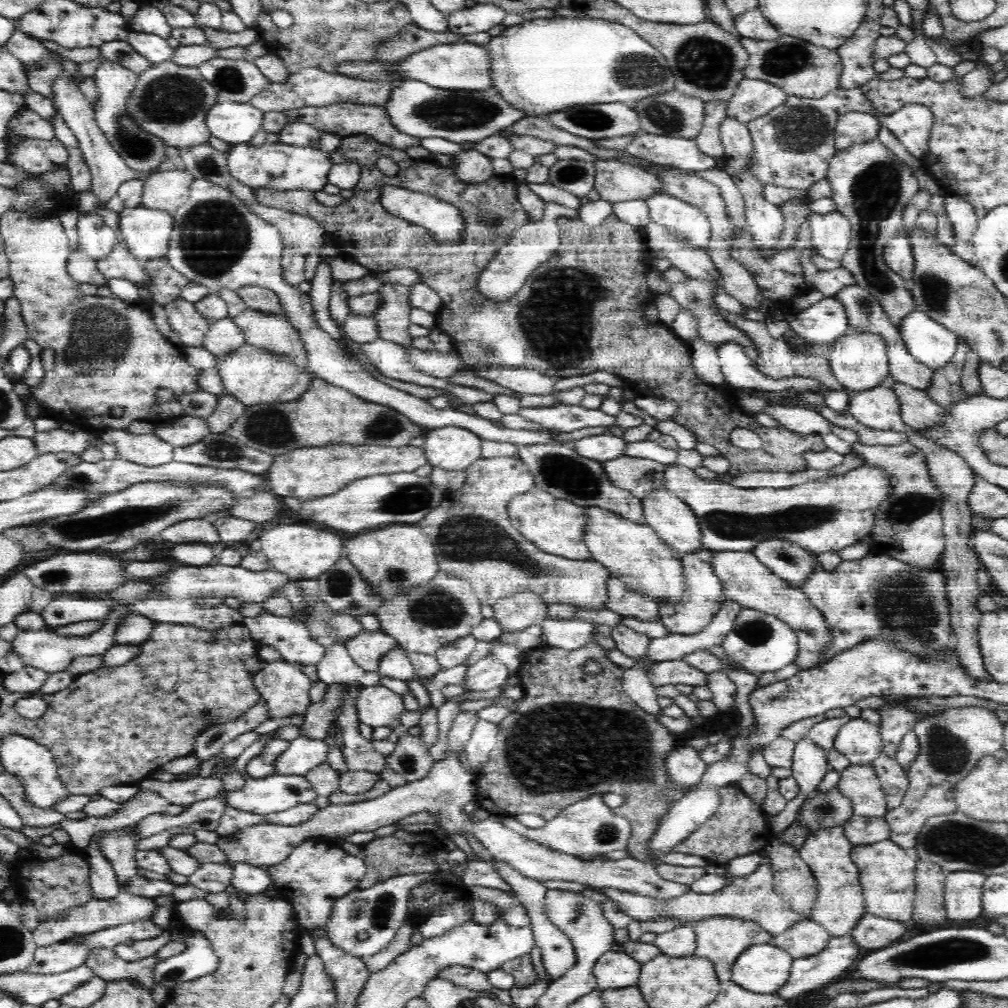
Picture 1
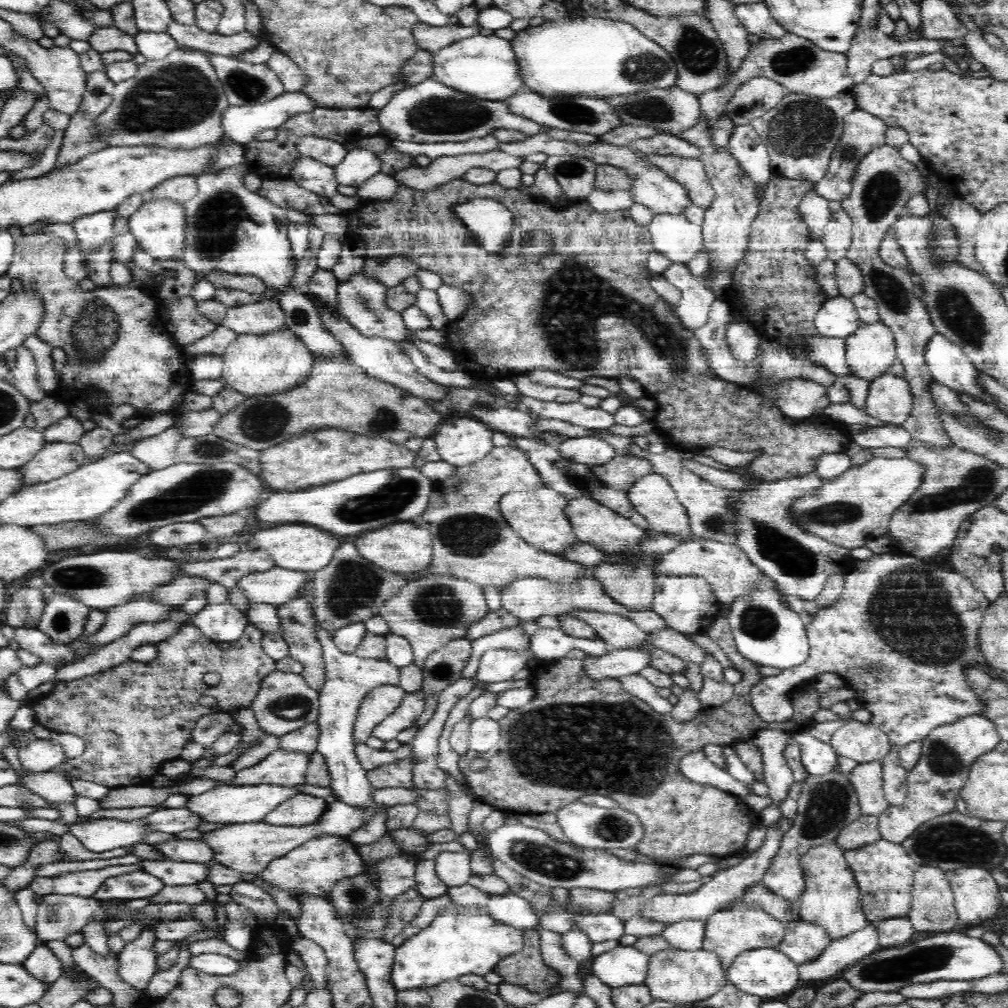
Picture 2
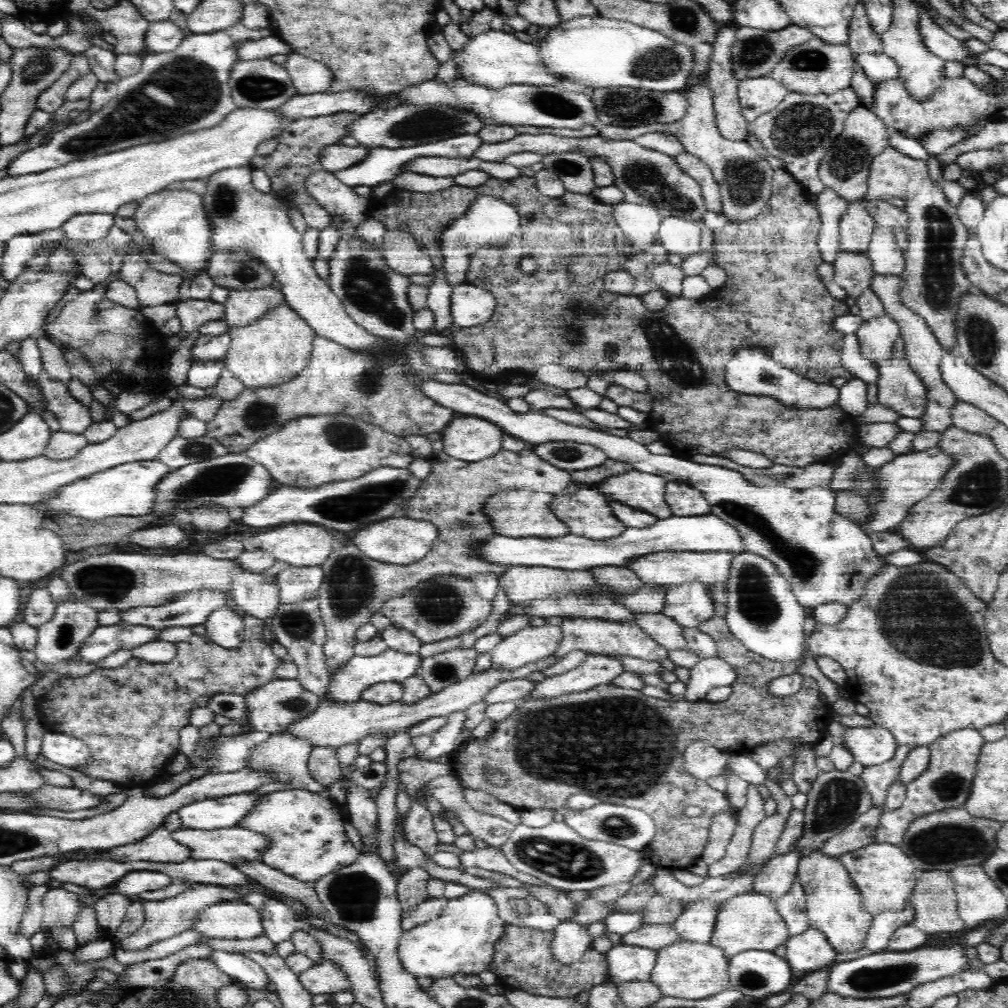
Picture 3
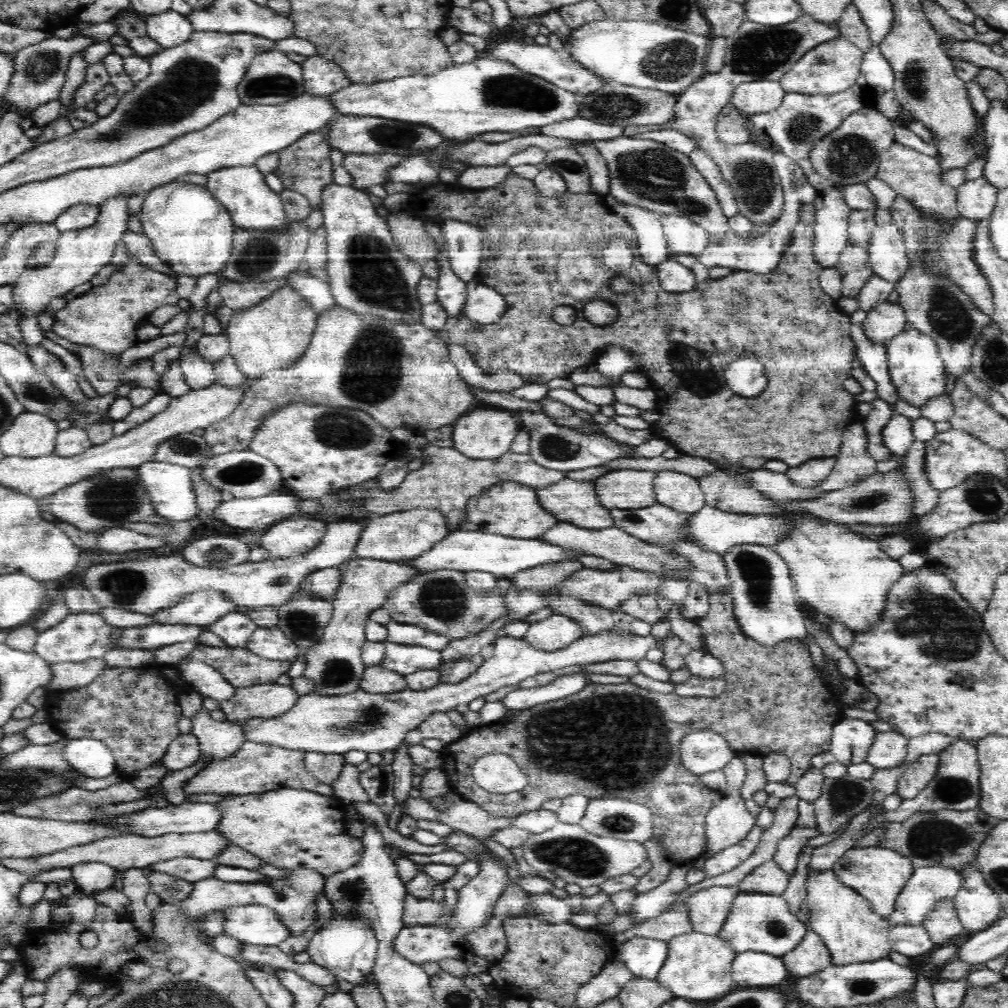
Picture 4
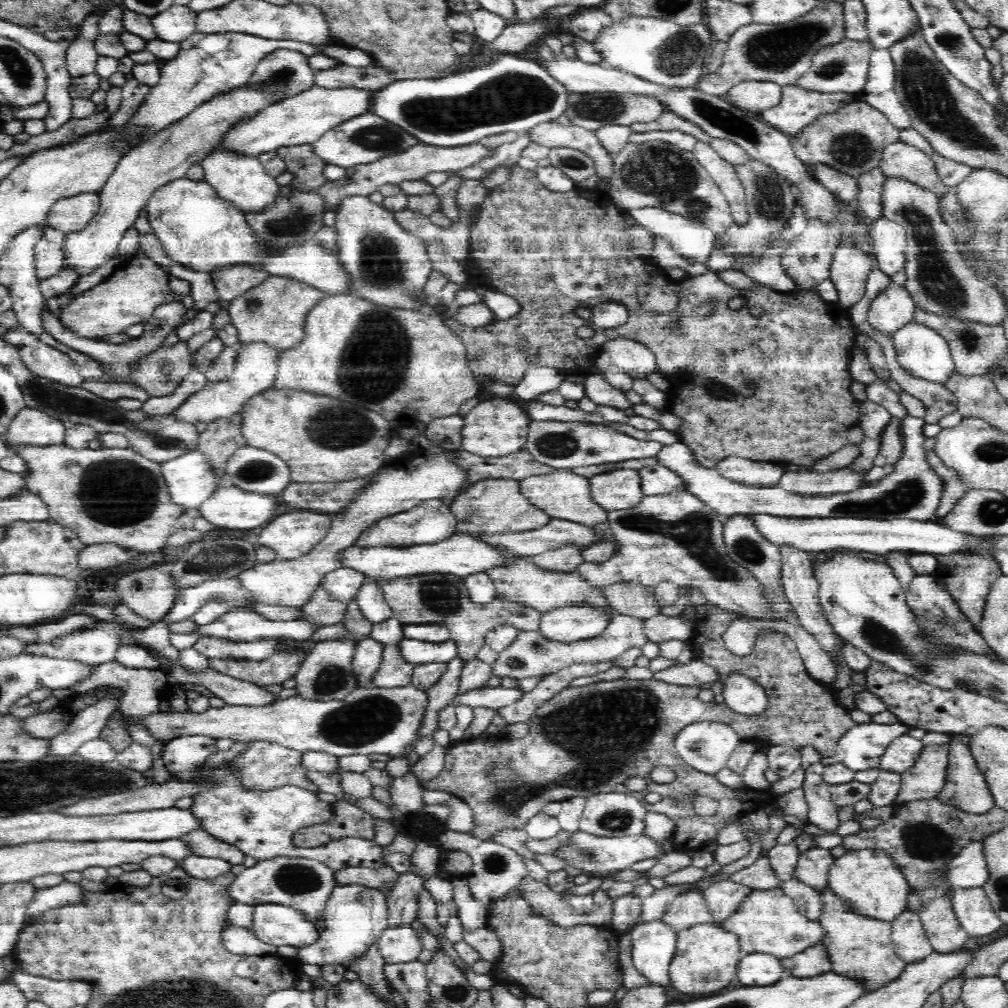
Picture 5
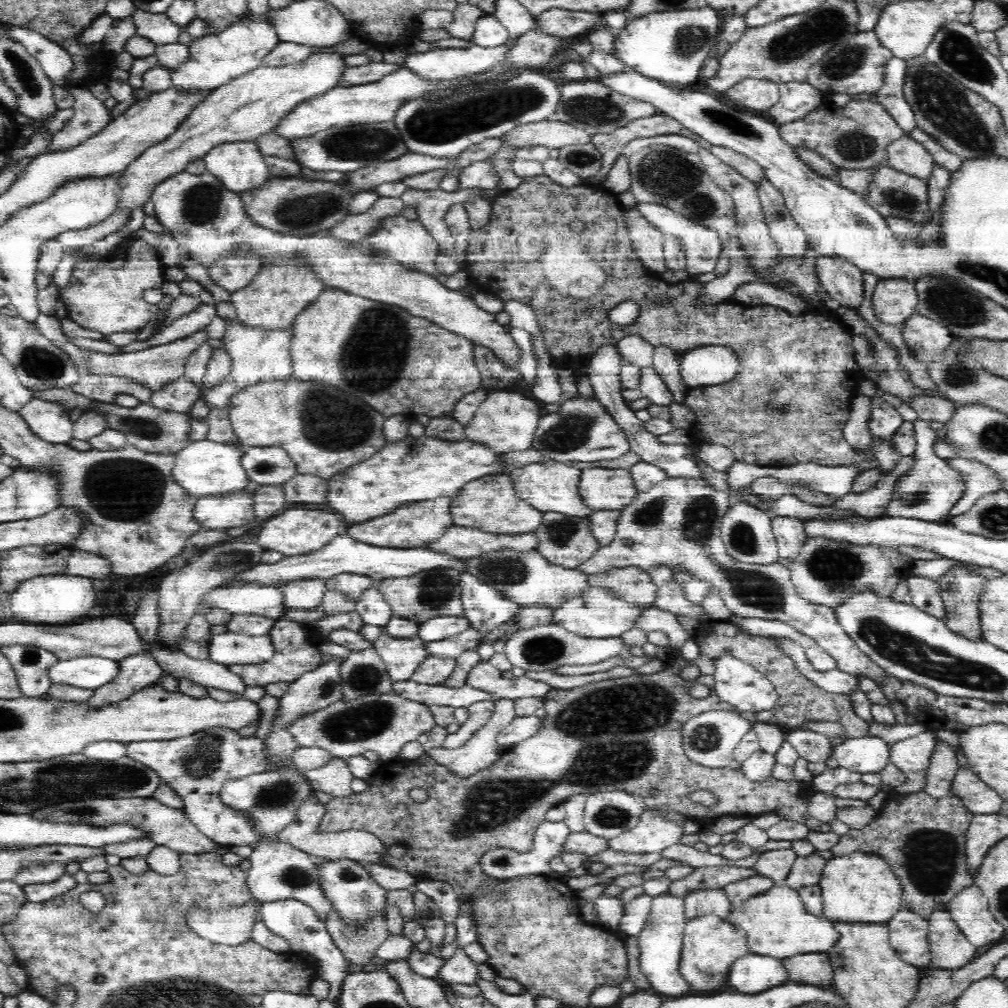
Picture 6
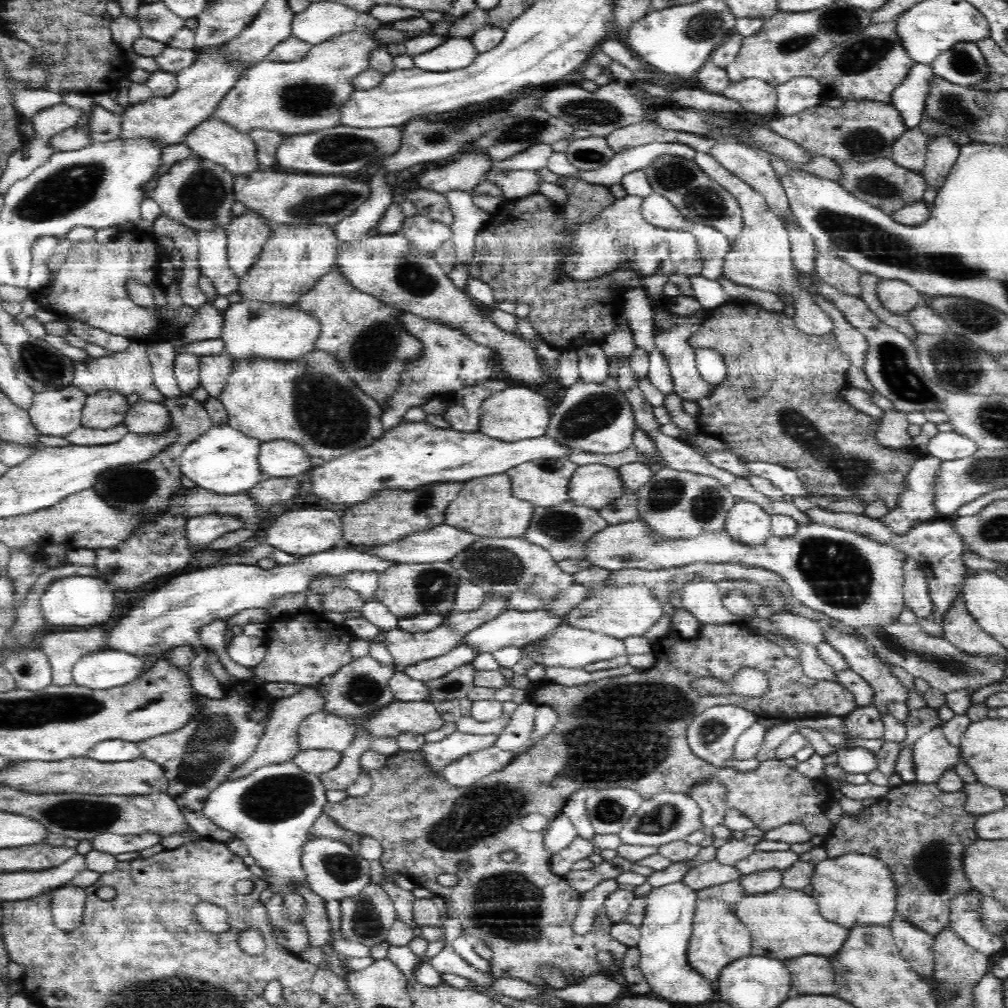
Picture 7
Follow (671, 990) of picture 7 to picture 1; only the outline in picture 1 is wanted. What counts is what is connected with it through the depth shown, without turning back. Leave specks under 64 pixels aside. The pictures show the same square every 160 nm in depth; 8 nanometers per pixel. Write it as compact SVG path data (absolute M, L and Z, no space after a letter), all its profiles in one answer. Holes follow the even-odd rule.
M624 951L604 952L593 965L597 988L608 989L634 986L639 982L643 963Z

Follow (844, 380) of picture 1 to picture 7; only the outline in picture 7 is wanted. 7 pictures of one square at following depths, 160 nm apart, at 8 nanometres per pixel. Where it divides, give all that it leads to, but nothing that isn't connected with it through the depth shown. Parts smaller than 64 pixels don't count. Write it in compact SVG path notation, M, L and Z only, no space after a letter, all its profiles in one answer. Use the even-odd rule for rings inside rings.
M881 279L877 294L882 305L896 313L906 314L924 301L921 293L902 279Z

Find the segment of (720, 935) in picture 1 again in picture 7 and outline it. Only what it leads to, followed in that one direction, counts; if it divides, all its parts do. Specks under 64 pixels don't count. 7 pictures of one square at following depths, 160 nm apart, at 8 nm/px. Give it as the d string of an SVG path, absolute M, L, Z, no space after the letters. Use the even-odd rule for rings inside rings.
M777 888L772 892L746 895L734 904L736 916L747 925L752 935L751 954L772 956L778 960L794 959L802 955L835 955L847 942L851 930L820 913L818 901L803 891Z

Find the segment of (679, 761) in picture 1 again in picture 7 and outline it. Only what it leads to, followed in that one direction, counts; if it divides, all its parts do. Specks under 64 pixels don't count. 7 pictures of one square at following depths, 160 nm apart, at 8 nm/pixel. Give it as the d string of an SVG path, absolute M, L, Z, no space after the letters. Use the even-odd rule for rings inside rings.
M720 704L706 708L690 723L687 732L687 741L692 752L700 756L716 769L730 768L734 764L734 744L744 730L750 728L757 721L755 712L734 704Z

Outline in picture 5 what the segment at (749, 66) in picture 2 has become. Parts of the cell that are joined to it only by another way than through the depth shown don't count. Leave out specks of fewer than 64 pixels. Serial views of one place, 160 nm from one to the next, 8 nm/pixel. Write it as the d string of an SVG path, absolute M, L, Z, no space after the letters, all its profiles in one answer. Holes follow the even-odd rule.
M844 39L830 47L816 51L811 67L798 80L796 85L806 89L824 93L850 93L858 96L867 84L869 78L870 56L874 52L874 45L870 40Z

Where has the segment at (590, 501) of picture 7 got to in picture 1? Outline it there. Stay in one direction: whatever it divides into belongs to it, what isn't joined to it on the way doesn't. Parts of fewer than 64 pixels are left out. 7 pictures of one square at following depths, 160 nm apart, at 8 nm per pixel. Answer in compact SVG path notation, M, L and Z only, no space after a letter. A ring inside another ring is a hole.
M666 488L652 489L641 500L644 518L660 538L679 555L689 554L702 544L698 517L690 505Z

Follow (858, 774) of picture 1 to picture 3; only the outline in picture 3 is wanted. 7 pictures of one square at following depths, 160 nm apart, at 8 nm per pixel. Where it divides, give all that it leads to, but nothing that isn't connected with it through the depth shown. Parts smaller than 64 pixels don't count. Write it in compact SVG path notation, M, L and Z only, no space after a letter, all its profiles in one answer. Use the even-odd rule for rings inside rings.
M901 744L888 762L882 762L874 767L864 767L864 772L859 776L872 796L871 807L885 807L888 788L899 779L902 761L914 747L909 744Z

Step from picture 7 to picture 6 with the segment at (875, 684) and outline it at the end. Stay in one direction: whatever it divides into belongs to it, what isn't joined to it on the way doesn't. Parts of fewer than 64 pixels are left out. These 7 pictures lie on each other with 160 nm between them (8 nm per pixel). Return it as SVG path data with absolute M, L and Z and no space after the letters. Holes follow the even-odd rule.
M666 476L646 492L638 492L633 497L617 516L613 541L608 546L601 546L577 569L590 575L629 565L642 568L644 572L654 566L680 567L718 590L732 615L785 622L813 638L836 660L840 670L867 676L877 684L885 681L890 674L855 645L833 608L810 603L798 595L788 567L780 562L770 565L743 563L727 553L721 539L721 522L731 505L729 494L715 490L704 477Z

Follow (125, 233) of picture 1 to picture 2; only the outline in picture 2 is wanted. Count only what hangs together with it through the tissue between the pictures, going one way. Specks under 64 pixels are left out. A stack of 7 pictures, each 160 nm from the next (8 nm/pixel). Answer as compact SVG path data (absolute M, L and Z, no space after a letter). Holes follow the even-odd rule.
M152 198L140 205L140 208L128 217L129 232L137 240L140 248L154 258L168 260L180 258L186 250L187 219L186 204L183 201L167 198Z

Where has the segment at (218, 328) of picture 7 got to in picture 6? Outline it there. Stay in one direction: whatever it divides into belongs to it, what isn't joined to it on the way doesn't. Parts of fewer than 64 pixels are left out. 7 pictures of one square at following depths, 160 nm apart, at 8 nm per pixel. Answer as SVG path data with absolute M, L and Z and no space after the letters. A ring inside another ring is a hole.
M40 314L35 321L35 326L40 334L48 338L55 346L58 346L68 356L71 357L72 363L78 368L79 375L98 374L112 375L118 377L126 377L143 384L152 392L160 390L168 383L176 381L178 378L185 376L186 360L198 349L202 344L207 343L208 331L206 328L198 330L191 336L176 340L174 343L162 344L162 346L154 346L154 348L135 350L134 352L120 352L117 354L103 354L88 349L78 347L65 336L61 330L61 323L57 316Z

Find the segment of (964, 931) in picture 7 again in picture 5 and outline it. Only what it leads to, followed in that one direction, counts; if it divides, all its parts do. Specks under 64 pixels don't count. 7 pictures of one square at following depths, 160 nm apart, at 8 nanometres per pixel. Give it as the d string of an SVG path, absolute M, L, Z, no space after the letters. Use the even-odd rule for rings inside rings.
M983 886L960 888L953 892L950 899L961 928L970 937L996 932L1003 924L993 912Z

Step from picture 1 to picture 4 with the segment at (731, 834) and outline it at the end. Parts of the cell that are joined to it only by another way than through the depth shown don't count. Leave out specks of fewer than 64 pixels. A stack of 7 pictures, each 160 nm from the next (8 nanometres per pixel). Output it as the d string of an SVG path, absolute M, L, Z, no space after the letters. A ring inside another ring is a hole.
M710 594L708 612L695 623L700 625L704 650L724 665L726 690L722 694L713 698L680 697L675 692L663 694L630 682L612 685L589 682L580 692L527 709L510 711L500 721L471 729L459 740L450 742L439 754L441 769L447 776L451 791L501 818L514 818L539 810L548 800L562 801L574 794L584 794L589 800L596 799L596 796L625 798L640 802L651 810L653 838L666 849L668 862L684 864L686 859L703 856L707 846L705 818L708 812L716 809L723 794L708 788L704 780L682 764L679 751L682 738L698 730L711 730L721 734L739 753L758 750L761 756L768 752L783 754L790 759L792 772L782 784L794 786L800 776L812 767L812 756L829 750L832 726L843 717L843 711L840 697L822 680L809 651L800 644L794 645L791 640L782 640L774 645L752 640L736 617L730 594ZM494 753L511 756L528 777L528 786L509 794L494 794L478 786L472 777L473 764L478 758Z

